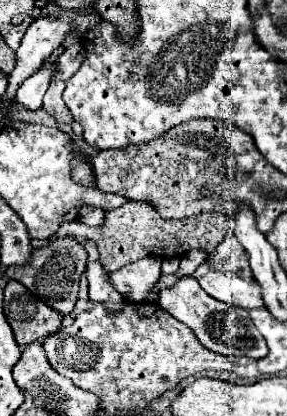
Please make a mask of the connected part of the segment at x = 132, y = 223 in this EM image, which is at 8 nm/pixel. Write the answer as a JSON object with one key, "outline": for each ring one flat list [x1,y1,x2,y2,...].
{"outline":[[129,200,125,206,115,208,105,212,105,222,101,226,87,226,79,220,63,224,55,236,65,238,89,238,97,244,103,266,107,272,115,272,125,264,131,264,139,260,141,256,153,254,159,258,171,258,171,256,183,256,185,252,193,248,203,248,207,254,217,248,217,244,229,234,229,216,223,212,203,212,191,218,181,218,181,220,165,220,157,214,155,208,147,202,137,202]]}

